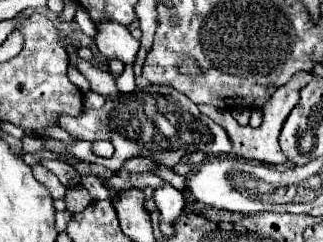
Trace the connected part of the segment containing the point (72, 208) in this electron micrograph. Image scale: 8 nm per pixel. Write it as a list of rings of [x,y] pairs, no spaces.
[[[76,185],[76,187],[68,187],[66,189],[64,203],[66,203],[66,211],[70,215],[76,215],[76,213],[84,211],[92,203],[92,197],[90,197],[90,193],[82,185]]]

